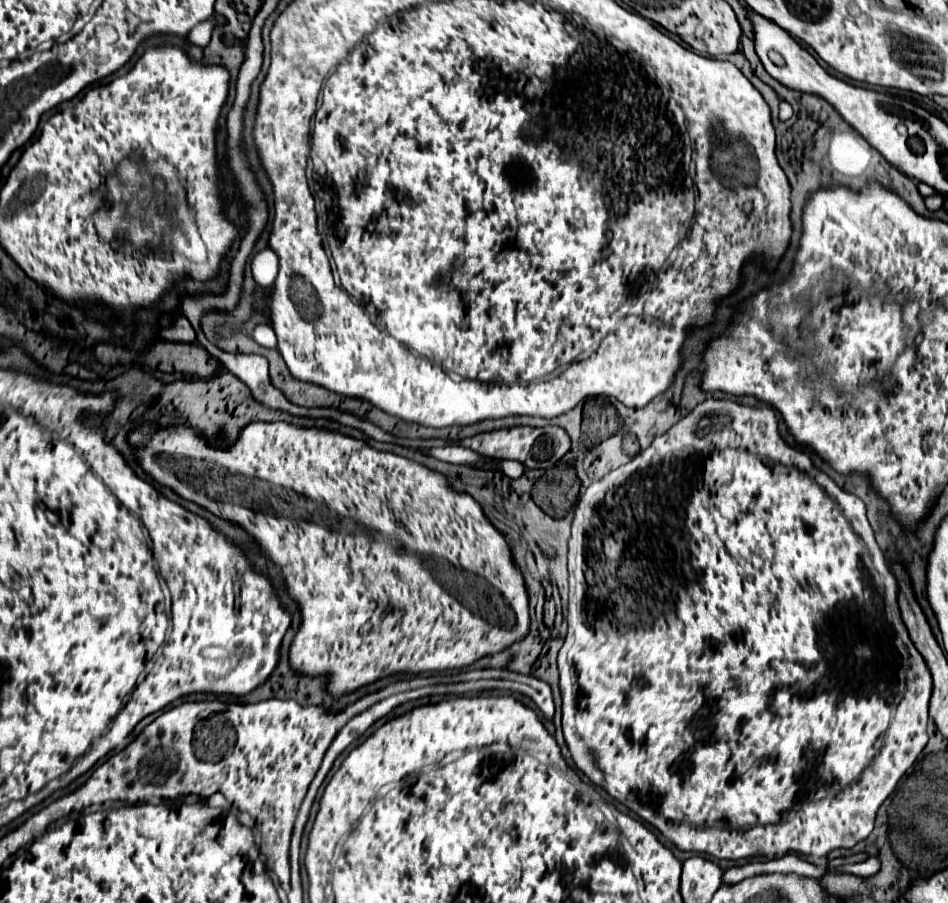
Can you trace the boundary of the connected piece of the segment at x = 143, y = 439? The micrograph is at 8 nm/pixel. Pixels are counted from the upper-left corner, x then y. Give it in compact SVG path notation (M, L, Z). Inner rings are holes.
M252 423L240 433L240 439L232 445L232 449L212 447L208 439L202 439L198 431L188 425L176 429L164 429L164 433L158 435L152 433L148 425L140 425L128 435L128 441L130 445L134 445L136 457L144 467L144 471L150 473L158 483L170 487L186 501L194 501L206 507L208 511L212 511L214 515L242 525L256 539L262 551L280 567L288 583L290 595L302 607L302 625L290 647L290 665L294 671L304 675L328 675L330 677L328 691L334 697L340 697L380 677L400 673L400 671L418 675L440 671L440 669L462 669L472 661L484 655L498 653L508 645L512 645L514 641L520 641L528 635L528 627L530 627L528 595L522 581L522 573L512 563L512 553L506 539L496 529L492 529L488 521L484 521L484 513L480 505L472 501L472 497L452 493L446 481L442 481L444 477L440 477L440 473L430 471L424 465L418 465L416 461L404 459L393 453L374 451L364 441L346 437L342 433L330 433L324 429L304 429L288 423ZM414 559L420 563L420 568L414 566Z

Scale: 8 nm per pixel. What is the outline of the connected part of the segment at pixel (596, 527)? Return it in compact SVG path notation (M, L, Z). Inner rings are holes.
M706 399L694 411L690 411L686 417L682 417L678 423L674 423L664 435L656 437L646 451L640 451L626 465L618 467L616 471L610 471L600 481L592 483L582 493L582 497L576 505L574 521L572 521L572 535L568 539L568 583L570 583L566 617L568 631L564 645L557 657L560 674L559 688L562 698L562 731L576 767L588 779L592 779L596 785L604 787L608 791L608 795L612 795L622 805L632 809L646 823L654 825L678 849L690 851L690 853L708 853L716 859L732 859L732 861L756 857L756 855L782 857L792 851L824 857L834 849L850 849L858 841L866 839L874 829L874 817L876 817L878 807L894 791L900 777L906 773L906 769L910 769L914 765L914 761L918 759L918 755L922 753L922 749L928 743L926 723L928 723L928 701L930 701L930 693L932 693L932 677L930 677L928 665L914 647L907 629L904 629L904 623L900 619L898 601L896 601L896 581L888 569L888 561L886 561L884 553L880 551L880 547L876 543L875 534L867 519L866 512L866 506L861 499L844 491L842 487L838 487L826 473L818 471L814 467L812 459L806 453L790 447L780 437L778 419L770 407L746 407L746 405L740 405L730 399ZM864 585L872 585L872 589L876 589L876 593L868 595L868 603L876 613L866 613Z

